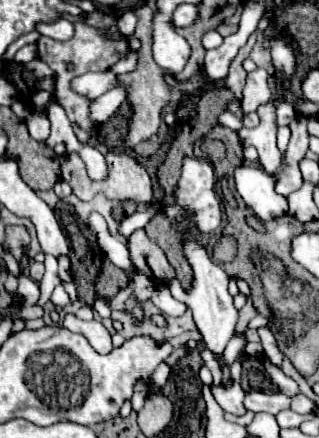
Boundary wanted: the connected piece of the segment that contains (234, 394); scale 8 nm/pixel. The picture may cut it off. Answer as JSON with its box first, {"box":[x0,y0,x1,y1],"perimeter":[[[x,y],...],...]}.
{"box":[212,358,246,416],"perimeter":[[[240,358],[234,360],[232,364],[232,378],[234,378],[234,386],[230,388],[214,388],[212,394],[214,394],[214,400],[218,402],[218,406],[224,410],[224,412],[230,412],[234,416],[242,416],[246,414],[246,408],[244,408],[244,390],[240,388],[240,372],[242,372],[242,362]]]}

